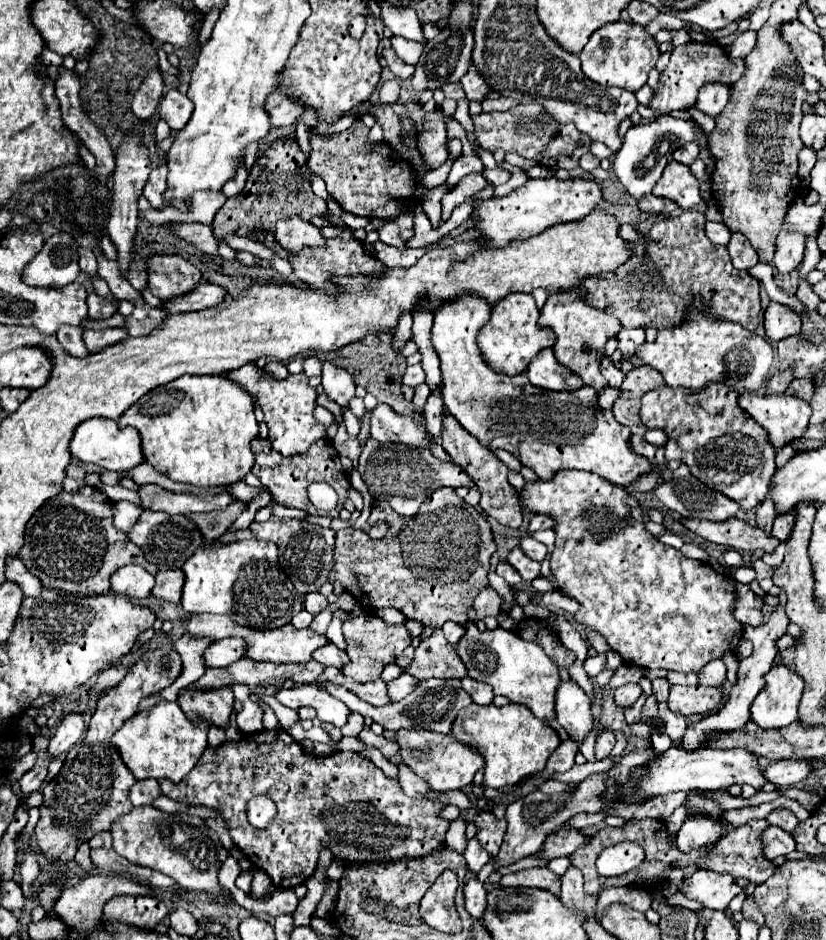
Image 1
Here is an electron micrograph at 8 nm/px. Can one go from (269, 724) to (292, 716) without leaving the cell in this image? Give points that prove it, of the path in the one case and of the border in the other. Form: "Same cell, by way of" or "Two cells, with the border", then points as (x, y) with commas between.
Two cells, with the border (259, 703), (266, 703), (266, 705), (269, 705), (270, 708), (274, 710), (277, 719), (281, 723), (282, 729)

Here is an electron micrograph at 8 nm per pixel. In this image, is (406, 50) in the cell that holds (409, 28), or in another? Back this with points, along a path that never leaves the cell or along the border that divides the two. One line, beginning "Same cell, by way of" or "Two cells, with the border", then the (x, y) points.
Two cells, with the border (393, 35), (401, 36), (405, 39), (425, 44)

